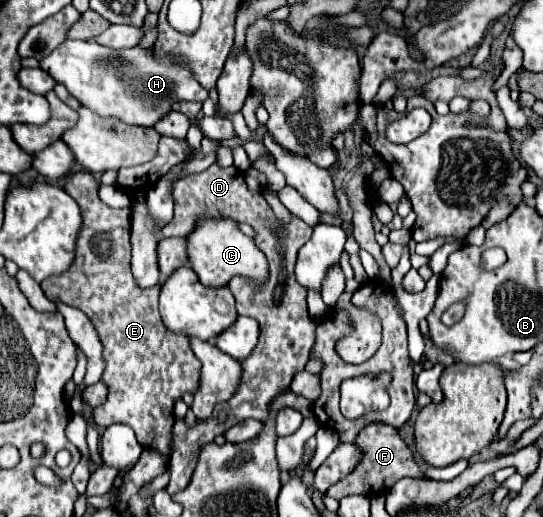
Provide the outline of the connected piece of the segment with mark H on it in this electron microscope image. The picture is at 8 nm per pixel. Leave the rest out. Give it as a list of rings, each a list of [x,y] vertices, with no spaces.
[[[66,39],[50,57],[40,61],[40,67],[50,73],[58,83],[62,83],[82,105],[90,107],[102,117],[114,117],[128,125],[140,125],[140,127],[154,127],[164,115],[172,111],[172,105],[178,101],[204,102],[208,99],[208,91],[194,79],[194,75],[188,69],[186,61],[180,61],[174,53],[164,53],[162,57],[156,57],[154,49],[146,47],[130,47],[130,49],[108,49],[94,41],[72,41]]]

